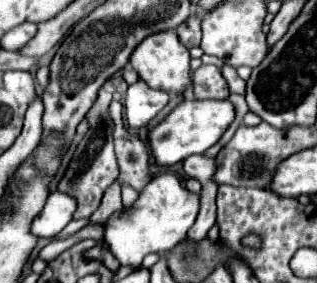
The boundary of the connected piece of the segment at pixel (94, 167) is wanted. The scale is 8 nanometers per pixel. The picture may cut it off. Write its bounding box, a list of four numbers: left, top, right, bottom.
[57,72,127,218]

